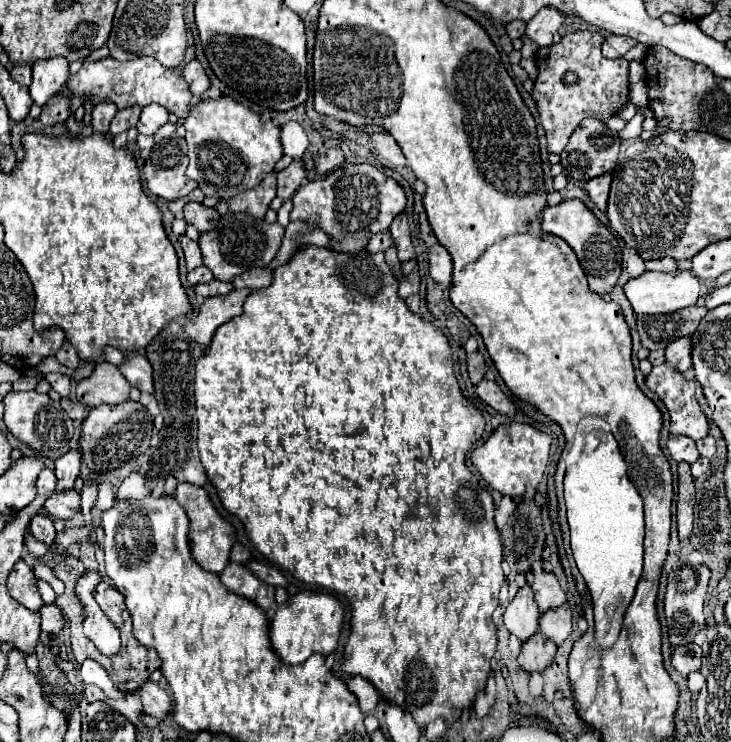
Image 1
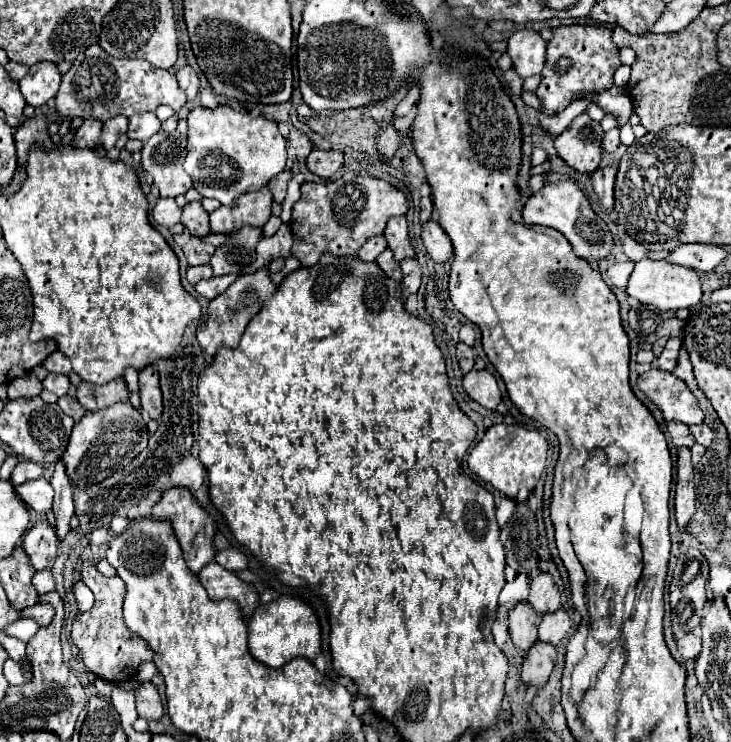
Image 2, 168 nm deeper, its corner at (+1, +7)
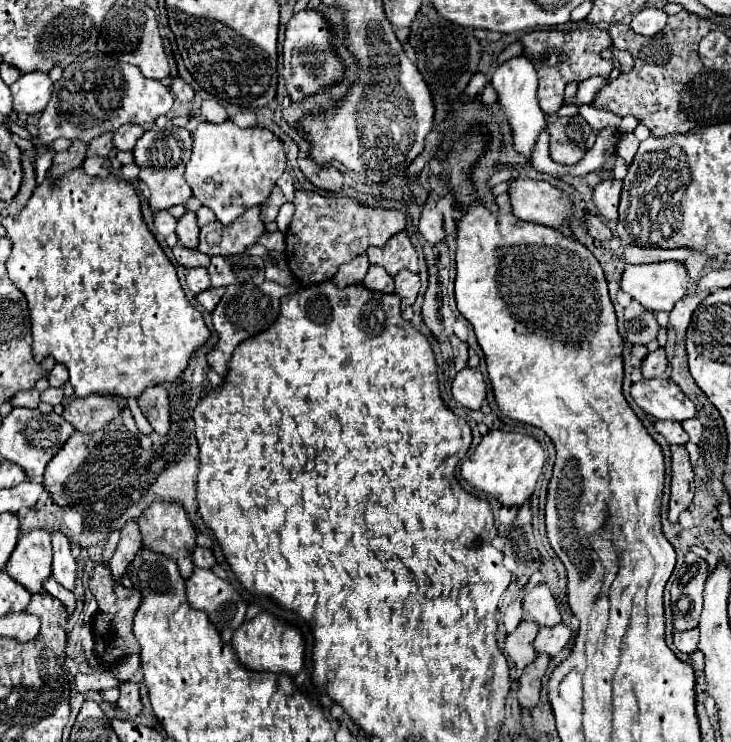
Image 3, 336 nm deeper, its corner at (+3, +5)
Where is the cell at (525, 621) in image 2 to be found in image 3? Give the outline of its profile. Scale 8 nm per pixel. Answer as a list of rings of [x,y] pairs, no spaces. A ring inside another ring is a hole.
[[[521,621],[521,625],[505,639],[505,651],[513,659],[513,663],[519,671],[523,671],[537,657],[537,653],[533,649],[533,641],[535,641],[537,633],[539,633],[537,623]]]

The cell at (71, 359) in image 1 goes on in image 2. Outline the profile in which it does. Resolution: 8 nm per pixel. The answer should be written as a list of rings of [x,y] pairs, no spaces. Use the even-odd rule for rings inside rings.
[[[51,353],[51,357],[47,357],[47,361],[43,361],[45,369],[51,371],[51,373],[69,373],[71,371],[71,361],[67,361],[67,355],[65,353]]]

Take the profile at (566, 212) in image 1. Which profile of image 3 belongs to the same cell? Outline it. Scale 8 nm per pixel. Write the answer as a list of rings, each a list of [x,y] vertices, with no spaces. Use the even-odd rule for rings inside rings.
[[[515,177],[509,179],[509,203],[513,215],[523,221],[533,221],[541,225],[555,227],[571,235],[567,221],[571,217],[571,201],[565,197],[563,191],[553,187],[547,181],[537,183],[539,179]]]

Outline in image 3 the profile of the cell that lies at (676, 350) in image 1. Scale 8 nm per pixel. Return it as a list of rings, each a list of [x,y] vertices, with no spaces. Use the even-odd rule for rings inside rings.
[[[659,347],[657,351],[649,353],[643,363],[641,363],[641,373],[645,379],[653,379],[653,377],[661,377],[667,369],[667,357],[665,357],[665,349]]]

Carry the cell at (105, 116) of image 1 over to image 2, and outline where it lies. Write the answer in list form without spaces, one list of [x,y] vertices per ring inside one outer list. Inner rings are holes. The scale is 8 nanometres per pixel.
[[[83,121],[83,125],[77,129],[75,139],[71,141],[73,147],[97,147],[101,137],[103,123],[101,121]]]

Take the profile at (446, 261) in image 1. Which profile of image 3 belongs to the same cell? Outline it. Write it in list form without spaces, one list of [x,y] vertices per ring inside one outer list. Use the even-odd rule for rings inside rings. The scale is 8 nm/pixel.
[[[429,197],[423,205],[423,211],[421,211],[421,217],[419,217],[419,231],[429,243],[437,243],[445,237],[443,215],[437,211],[433,197]]]

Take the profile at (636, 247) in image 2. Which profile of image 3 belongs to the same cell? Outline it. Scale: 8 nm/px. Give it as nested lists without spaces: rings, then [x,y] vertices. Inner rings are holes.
[[[585,213],[585,215],[583,215],[583,223],[581,223],[581,225],[585,225],[585,229],[589,231],[589,235],[593,235],[593,237],[599,239],[599,241],[613,237],[613,235],[611,235],[611,229],[609,229],[599,217],[595,217],[595,215],[591,215],[591,213]]]

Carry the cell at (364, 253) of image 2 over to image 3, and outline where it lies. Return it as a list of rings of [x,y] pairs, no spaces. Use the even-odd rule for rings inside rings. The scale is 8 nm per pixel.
[[[363,253],[363,255],[359,255],[359,257],[355,257],[353,261],[341,265],[339,271],[337,271],[337,275],[335,275],[331,281],[333,281],[337,287],[341,287],[341,289],[345,289],[345,287],[349,287],[349,285],[359,285],[359,283],[363,281],[367,269],[369,269],[369,261],[367,261],[367,255]]]

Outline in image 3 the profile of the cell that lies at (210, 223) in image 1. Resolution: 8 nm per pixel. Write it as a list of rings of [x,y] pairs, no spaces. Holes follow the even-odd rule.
[[[185,211],[185,215],[177,221],[177,237],[179,243],[187,249],[197,249],[199,245],[199,225],[197,225],[197,217],[191,211]]]

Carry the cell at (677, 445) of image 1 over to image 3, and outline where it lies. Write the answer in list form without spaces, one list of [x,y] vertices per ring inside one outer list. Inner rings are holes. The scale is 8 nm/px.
[[[655,421],[655,431],[661,433],[667,439],[667,443],[671,443],[671,445],[673,443],[685,445],[689,441],[687,433],[683,431],[681,423],[677,423],[677,421]]]

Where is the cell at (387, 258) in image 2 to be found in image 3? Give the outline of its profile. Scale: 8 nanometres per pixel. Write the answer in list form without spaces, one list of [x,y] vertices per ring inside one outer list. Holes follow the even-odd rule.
[[[371,265],[365,279],[363,279],[363,287],[367,287],[369,291],[393,293],[393,277],[389,277],[387,271],[383,271],[383,267]]]

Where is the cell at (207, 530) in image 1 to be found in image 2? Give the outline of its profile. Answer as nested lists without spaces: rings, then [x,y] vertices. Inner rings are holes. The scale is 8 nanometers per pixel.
[[[167,489],[163,493],[161,501],[153,507],[151,515],[155,519],[169,519],[173,523],[175,535],[177,535],[179,545],[185,555],[185,563],[193,573],[199,573],[199,569],[203,569],[203,565],[207,565],[215,559],[217,549],[213,545],[213,539],[217,533],[217,523],[201,505],[195,505],[195,497],[191,495],[189,489]]]

